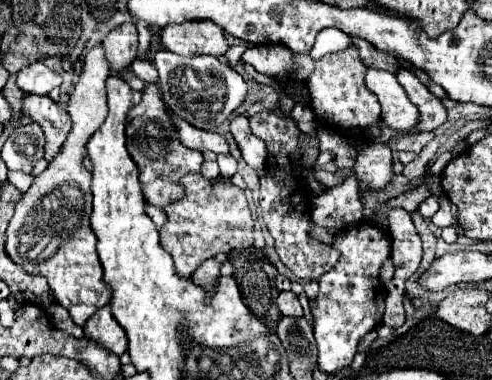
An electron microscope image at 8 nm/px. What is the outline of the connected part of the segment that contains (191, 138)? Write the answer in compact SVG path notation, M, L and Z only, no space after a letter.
M173 114L173 122L179 130L179 140L187 146L187 148L193 148L193 150L199 150L199 152L215 152L215 154L229 154L229 144L225 140L223 134L217 134L217 132L207 132L207 130L199 130L195 126L191 126L189 122L177 118Z

